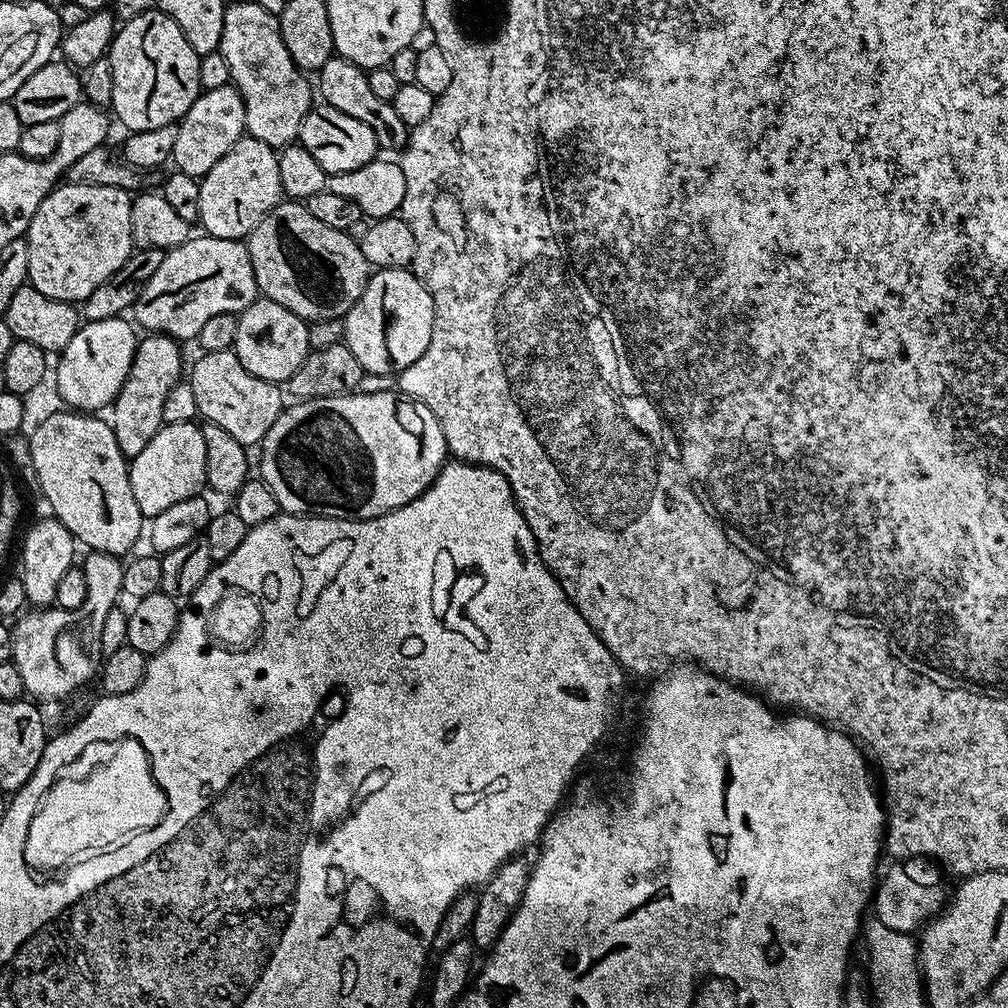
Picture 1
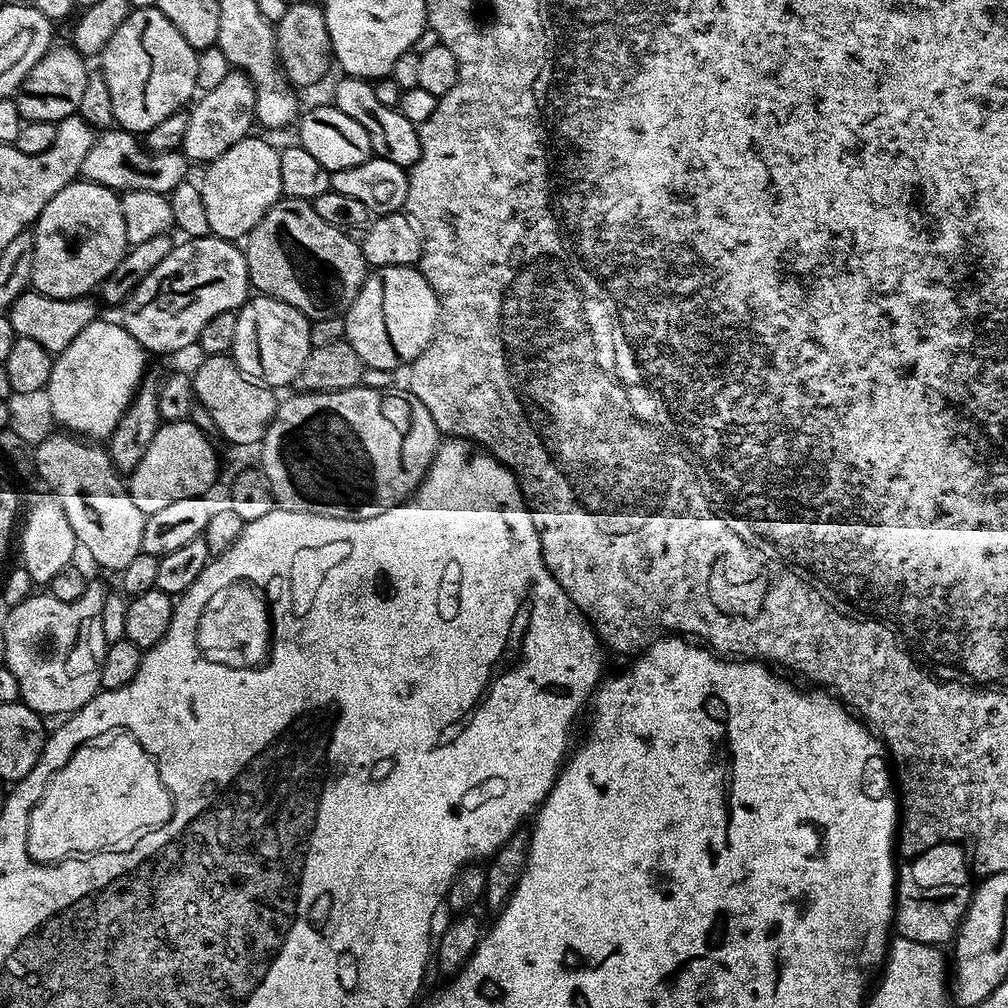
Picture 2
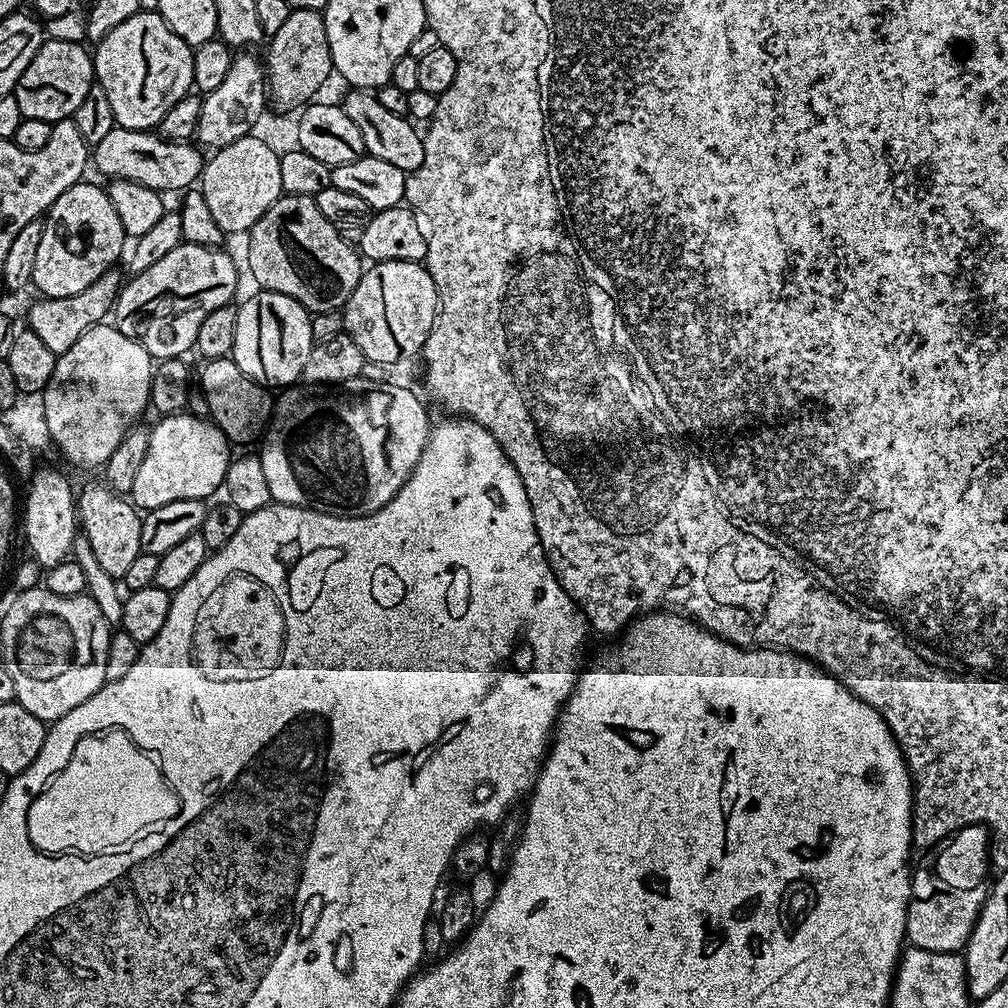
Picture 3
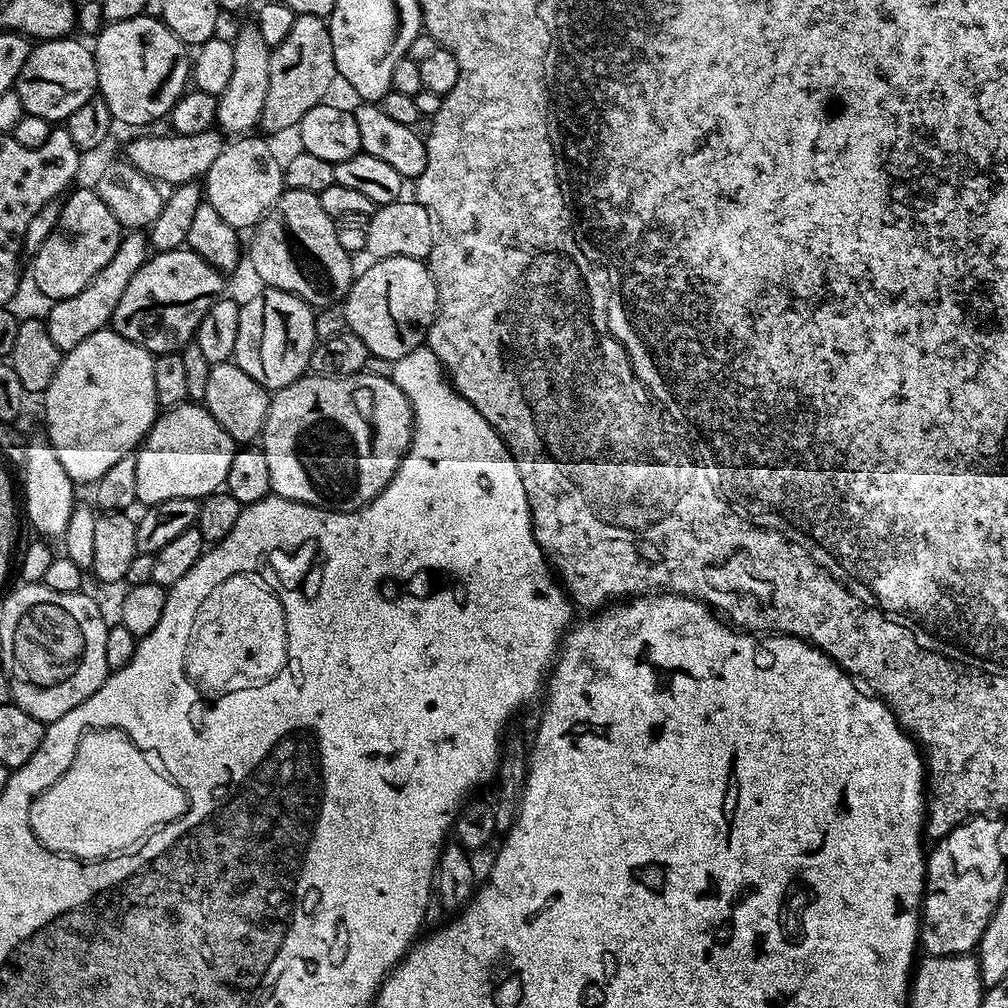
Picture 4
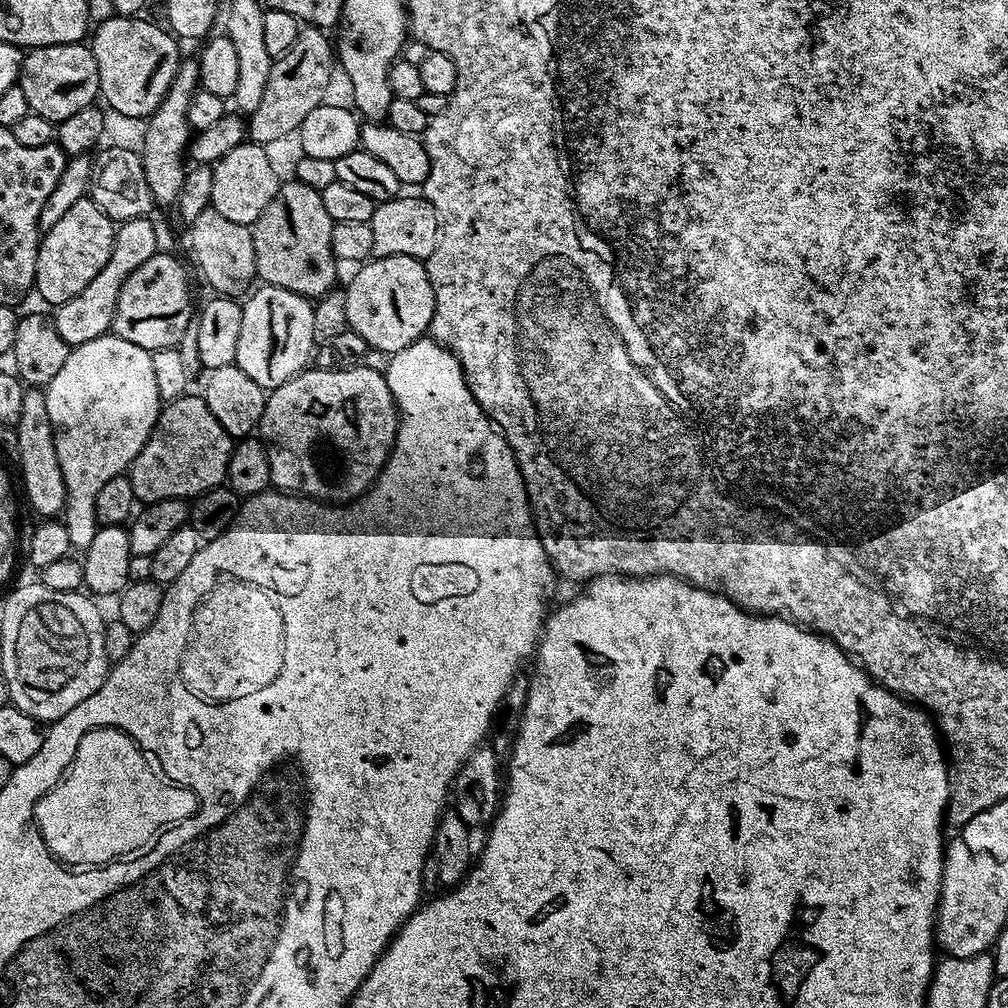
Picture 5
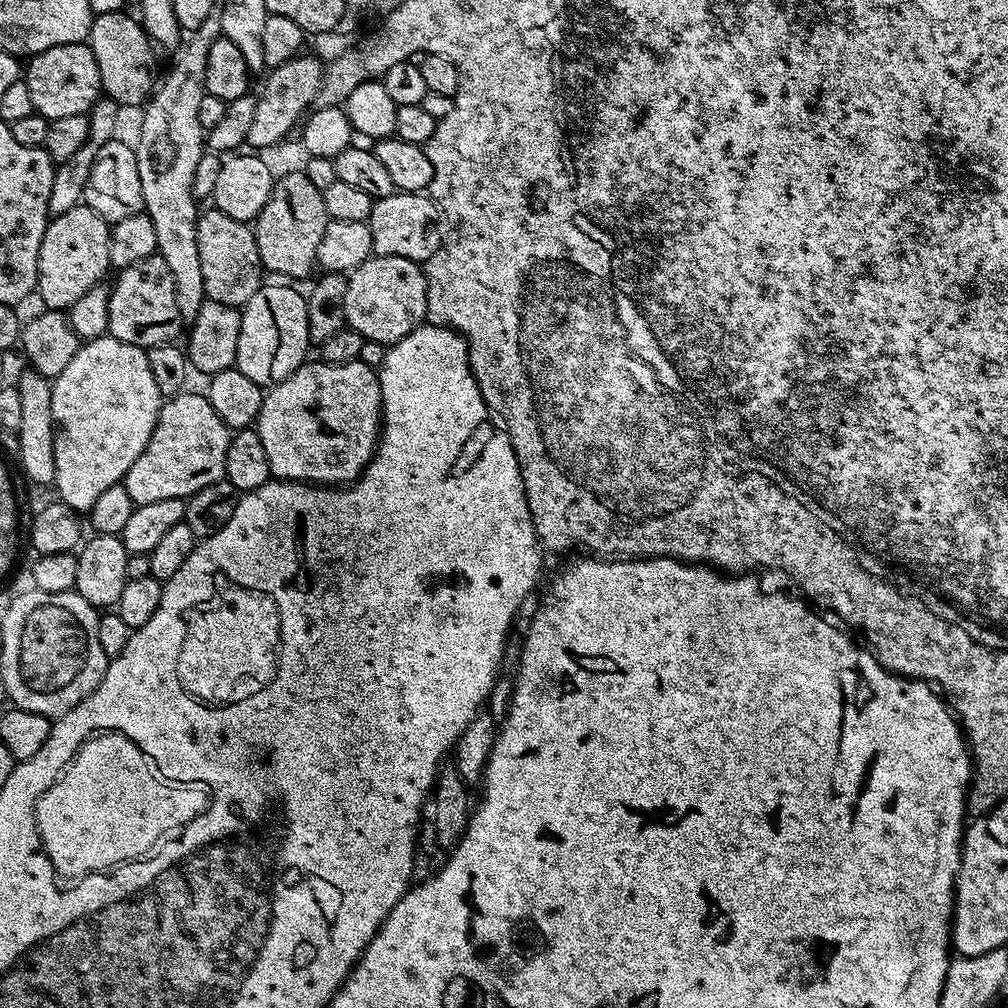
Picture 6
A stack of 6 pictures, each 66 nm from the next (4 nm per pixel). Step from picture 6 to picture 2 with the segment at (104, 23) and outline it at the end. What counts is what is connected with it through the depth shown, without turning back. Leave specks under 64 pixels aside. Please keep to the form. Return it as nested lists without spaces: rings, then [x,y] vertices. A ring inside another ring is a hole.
[[[155,6],[139,8],[129,12],[126,22],[122,22],[118,30],[114,30],[114,38],[106,42],[98,57],[98,72],[103,76],[106,86],[110,86],[115,123],[126,132],[147,134],[154,126],[158,126],[158,122],[162,122],[162,118],[170,118],[170,114],[181,111],[197,95],[198,62],[197,49],[192,48],[190,42],[186,42],[186,38],[178,34],[178,30],[174,30],[174,22],[170,22],[166,14],[162,14]]]

